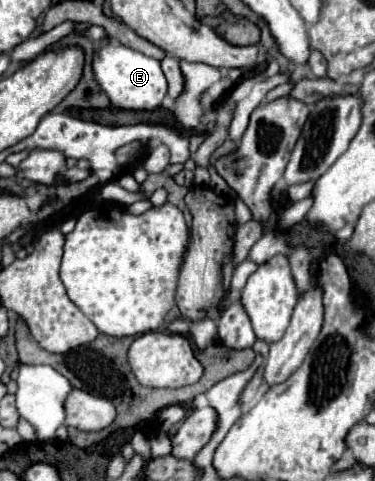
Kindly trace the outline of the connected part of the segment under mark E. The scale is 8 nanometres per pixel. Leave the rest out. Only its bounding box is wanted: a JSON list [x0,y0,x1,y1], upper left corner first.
[93,43,167,111]

